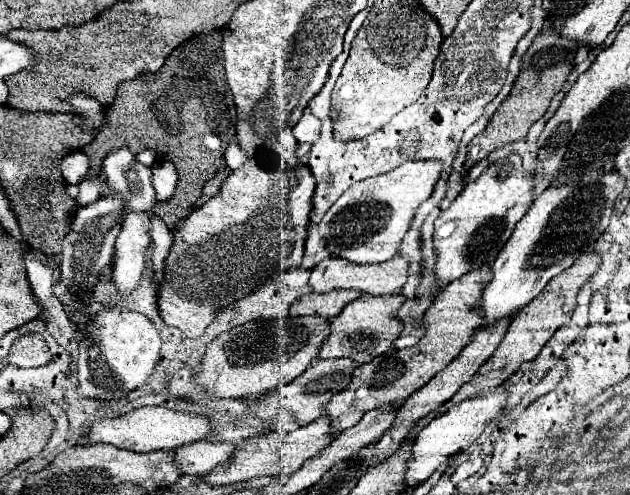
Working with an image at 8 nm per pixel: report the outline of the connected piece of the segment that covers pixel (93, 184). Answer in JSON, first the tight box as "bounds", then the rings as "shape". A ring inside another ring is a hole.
{"bounds":[76,174,106,206],"shape":[[[98,174],[96,178],[90,178],[90,180],[84,180],[80,182],[80,194],[76,198],[76,202],[80,206],[86,206],[86,204],[92,204],[100,198],[100,188],[102,188],[102,182],[106,182],[106,176],[104,174]]]}

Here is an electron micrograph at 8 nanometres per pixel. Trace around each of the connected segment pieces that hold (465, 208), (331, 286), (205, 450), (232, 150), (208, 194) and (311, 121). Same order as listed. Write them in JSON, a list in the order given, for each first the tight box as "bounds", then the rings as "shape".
[{"bounds":[434,154,534,286],"shape":[[[508,154],[490,164],[474,182],[470,182],[462,194],[436,218],[434,248],[438,262],[434,268],[440,286],[458,280],[472,268],[492,264],[506,240],[514,232],[514,226],[530,210],[534,202],[534,176],[528,176],[522,168],[520,154]]]},{"bounds":[310,256,408,296],"shape":[[[328,256],[322,260],[310,276],[310,286],[314,292],[330,292],[330,290],[360,290],[364,294],[382,296],[382,294],[398,294],[408,280],[408,264],[406,256],[394,256],[392,260],[380,264],[352,264],[340,256]]]},{"bounds":[176,440,236,474],"shape":[[[200,440],[200,444],[188,444],[188,448],[176,448],[180,452],[180,466],[186,474],[208,474],[216,466],[228,462],[234,456],[236,446],[228,442]]]},{"bounds":[226,142,246,170],"shape":[[[230,142],[228,148],[226,148],[226,164],[228,164],[232,170],[236,170],[236,168],[240,168],[244,162],[246,162],[246,156],[244,156],[244,150],[240,148],[240,144],[238,144],[238,142]]]},{"bounds":[196,170,228,208],"shape":[[[220,170],[212,180],[208,180],[206,182],[206,186],[204,186],[204,190],[202,190],[202,196],[196,200],[196,208],[200,208],[202,204],[206,204],[212,196],[216,196],[218,192],[220,192],[220,186],[222,186],[222,182],[228,178],[228,170]]]},{"bounds":[294,110,320,144],"shape":[[[306,110],[300,124],[296,124],[294,136],[296,136],[298,142],[314,144],[318,140],[318,136],[320,136],[320,120],[310,110]]]}]

